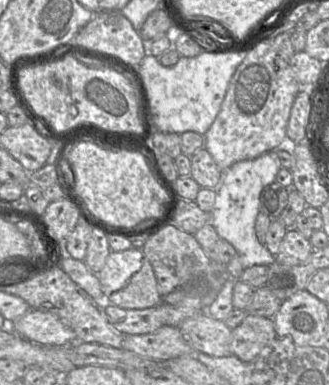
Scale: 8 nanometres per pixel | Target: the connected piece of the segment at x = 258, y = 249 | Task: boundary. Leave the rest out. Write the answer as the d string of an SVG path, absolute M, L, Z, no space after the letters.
M269 151L256 159L240 161L223 170L221 182L215 190L216 198L210 212L210 222L219 238L234 247L244 269L255 265L269 266L275 262L275 256L258 241L255 222L260 212L260 194L265 187L275 182L280 168L276 151Z

